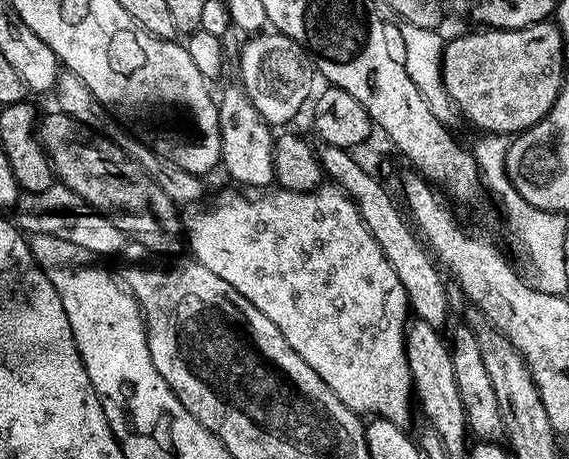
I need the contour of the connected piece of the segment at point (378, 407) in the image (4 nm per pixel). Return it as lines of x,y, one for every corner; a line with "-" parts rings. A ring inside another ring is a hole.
324,182
308,192
285,190
275,186
270,190
260,191
258,194
248,194
246,191
231,188
217,193
211,201
208,199
202,206
188,207
182,213
183,234
186,247
187,244
191,247
190,255
198,264
205,266
205,270
217,274
217,278
222,278
224,282
229,282
229,286
233,286
237,294
249,298
249,302
253,302
253,306
257,306
257,310
261,310
261,314
265,314
265,318
269,318
269,322
273,322
273,326
277,326
277,330
285,334
285,342
289,342
289,346
293,346
293,350
297,350
297,354
301,354
301,358
305,358
305,362
309,362
309,366
317,370
317,378
321,378
321,382
325,382
325,386
329,386
329,390
333,390
333,394
337,394
337,398
341,398
341,402
345,402
349,410
360,414
368,412
366,414
368,417
407,426
411,420
411,404
413,408
413,381
407,361
409,327
407,294
405,286
401,284
401,278
397,278
397,270
389,266
389,262
383,256
381,246
377,246
377,238
369,234
355,203
337,185
330,182

